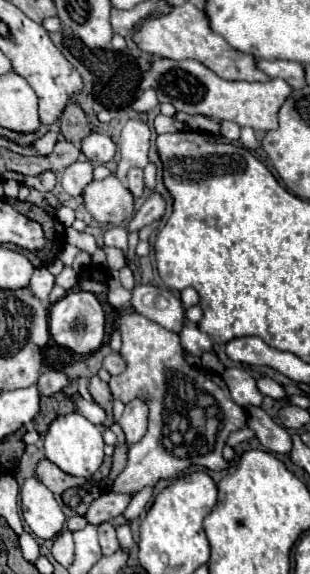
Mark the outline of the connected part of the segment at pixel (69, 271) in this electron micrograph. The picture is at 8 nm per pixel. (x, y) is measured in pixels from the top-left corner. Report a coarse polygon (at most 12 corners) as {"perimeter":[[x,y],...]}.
{"perimeter":[[72,267],[56,275],[56,285],[70,291],[78,279]]}

